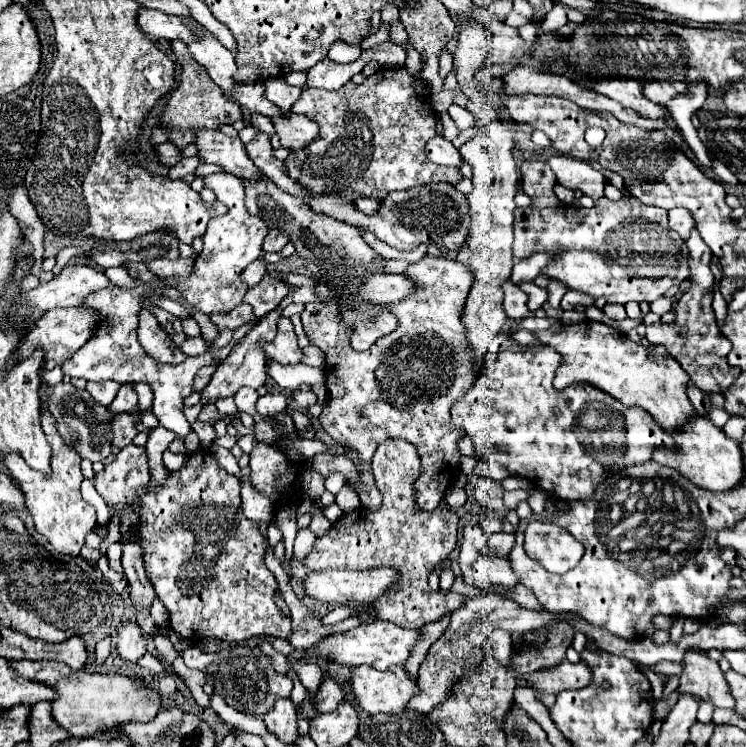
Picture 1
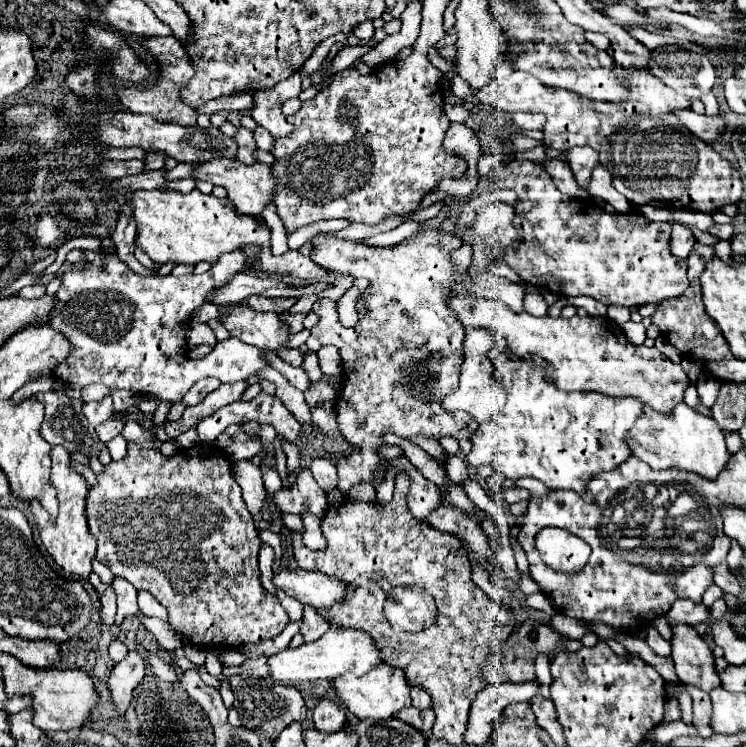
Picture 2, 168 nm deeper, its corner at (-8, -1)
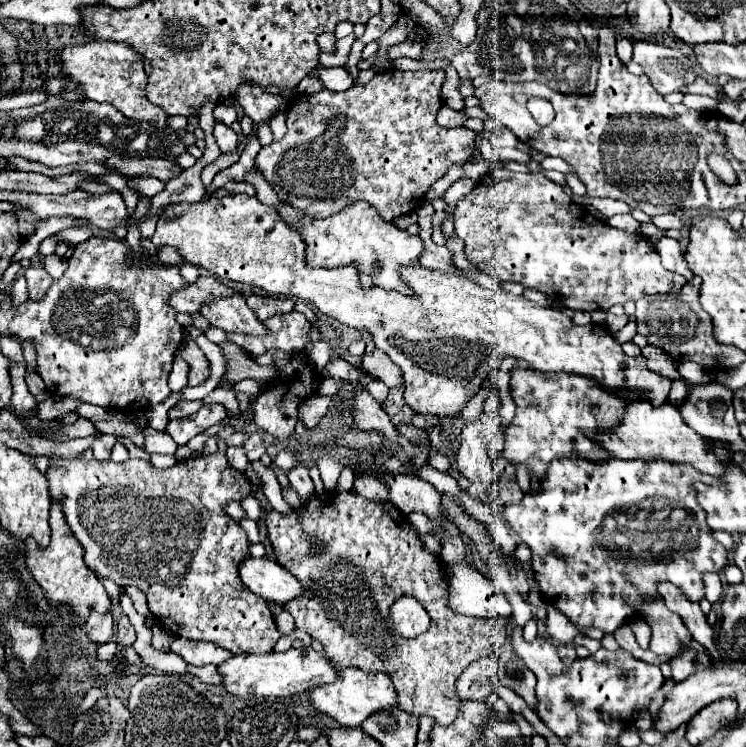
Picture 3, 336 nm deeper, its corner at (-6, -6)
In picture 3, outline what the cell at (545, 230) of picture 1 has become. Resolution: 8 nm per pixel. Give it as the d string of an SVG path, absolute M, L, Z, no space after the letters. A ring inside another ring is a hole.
M506 168L490 170L470 194L458 200L454 226L458 238L464 242L468 262L486 270L490 276L518 282L524 288L536 288L556 306L570 310L610 310L614 304L624 304L628 300L636 302L642 296L678 292L686 284L684 276L670 272L660 264L658 252L654 252L644 236L628 234L626 230L596 220L588 208L574 204L564 188L544 174L516 174Z

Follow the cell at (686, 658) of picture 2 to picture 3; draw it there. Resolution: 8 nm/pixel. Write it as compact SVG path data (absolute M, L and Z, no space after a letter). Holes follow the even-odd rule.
M644 596L644 608L640 608L640 614L652 630L650 636L652 652L678 656L690 646L692 636L686 630L682 618L670 612L658 596Z

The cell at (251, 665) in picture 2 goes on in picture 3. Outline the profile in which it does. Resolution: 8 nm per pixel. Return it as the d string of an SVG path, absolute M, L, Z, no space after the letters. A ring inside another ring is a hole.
M188 664L186 672L192 674L192 676L196 676L196 678L200 678L206 684L220 684L222 682L222 678L216 672L214 664L206 664L206 666L192 666L192 664Z

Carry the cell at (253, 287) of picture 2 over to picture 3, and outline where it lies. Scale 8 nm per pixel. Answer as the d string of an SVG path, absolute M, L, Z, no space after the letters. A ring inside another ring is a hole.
M200 276L188 288L182 288L180 292L172 294L172 308L176 308L176 312L190 314L190 312L198 312L200 306L210 300L216 300L220 296L232 296L232 294L238 294L238 290L222 284L214 276Z

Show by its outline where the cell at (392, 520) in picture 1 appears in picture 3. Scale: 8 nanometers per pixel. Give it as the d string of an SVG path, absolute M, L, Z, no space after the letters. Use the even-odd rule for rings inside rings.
M322 492L312 494L308 502L300 510L292 514L280 514L276 510L266 510L264 514L268 538L276 552L278 564L292 572L304 584L304 596L298 600L290 600L282 608L292 614L296 628L302 632L308 632L314 640L318 640L324 646L326 656L338 664L338 666L358 666L360 670L368 672L384 672L390 676L396 694L398 694L398 706L406 712L412 712L414 716L430 716L436 724L448 726L454 722L460 706L460 698L456 696L454 682L462 674L462 670L472 664L474 660L480 660L482 656L488 656L496 650L496 642L506 642L508 636L508 620L500 618L468 618L454 614L448 608L448 582L444 576L444 570L440 566L440 560L430 554L416 528L406 522L406 516L394 508L390 502L372 502L368 498L362 498L354 492ZM292 524L302 524L302 532L306 536L318 538L322 544L326 544L326 550L320 556L310 554L310 544L304 536L292 534ZM400 596L414 596L422 602L426 612L430 614L430 626L424 634L418 638L402 638L392 632L392 624L388 620L390 606Z

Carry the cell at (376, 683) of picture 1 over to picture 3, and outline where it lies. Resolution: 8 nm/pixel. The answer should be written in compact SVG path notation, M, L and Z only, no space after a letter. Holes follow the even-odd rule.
M340 668L338 678L332 684L314 688L310 694L310 702L316 712L322 712L330 718L334 718L340 726L354 726L358 728L370 714L378 712L380 708L396 706L396 692L392 688L392 682L384 672L364 672L360 668Z

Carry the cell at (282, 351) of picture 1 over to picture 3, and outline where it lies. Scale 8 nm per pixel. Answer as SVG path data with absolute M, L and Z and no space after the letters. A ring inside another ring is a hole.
M230 296L212 300L212 304L206 304L200 308L200 314L216 328L222 328L224 332L242 332L242 334L254 334L262 336L266 328L258 322L256 314L248 308L246 296Z

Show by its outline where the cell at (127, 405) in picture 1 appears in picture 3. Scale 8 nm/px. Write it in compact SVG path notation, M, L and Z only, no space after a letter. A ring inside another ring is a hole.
M104 434L102 438L94 440L94 444L92 444L94 458L96 460L110 460L110 452L112 452L114 444L116 444L116 436L112 436L112 434Z

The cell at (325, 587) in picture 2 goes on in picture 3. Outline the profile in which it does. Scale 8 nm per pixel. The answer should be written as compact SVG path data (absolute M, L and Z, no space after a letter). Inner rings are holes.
M248 556L240 562L238 574L244 586L264 600L276 600L284 604L302 594L302 584L278 562L268 558Z

